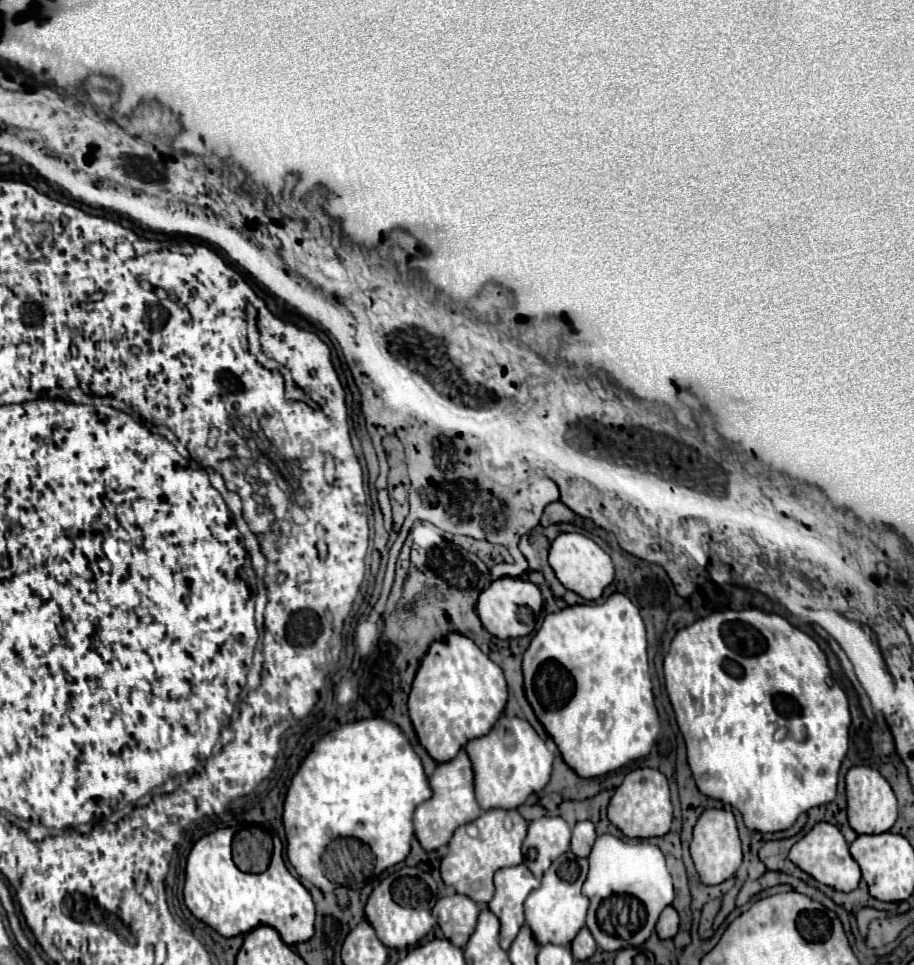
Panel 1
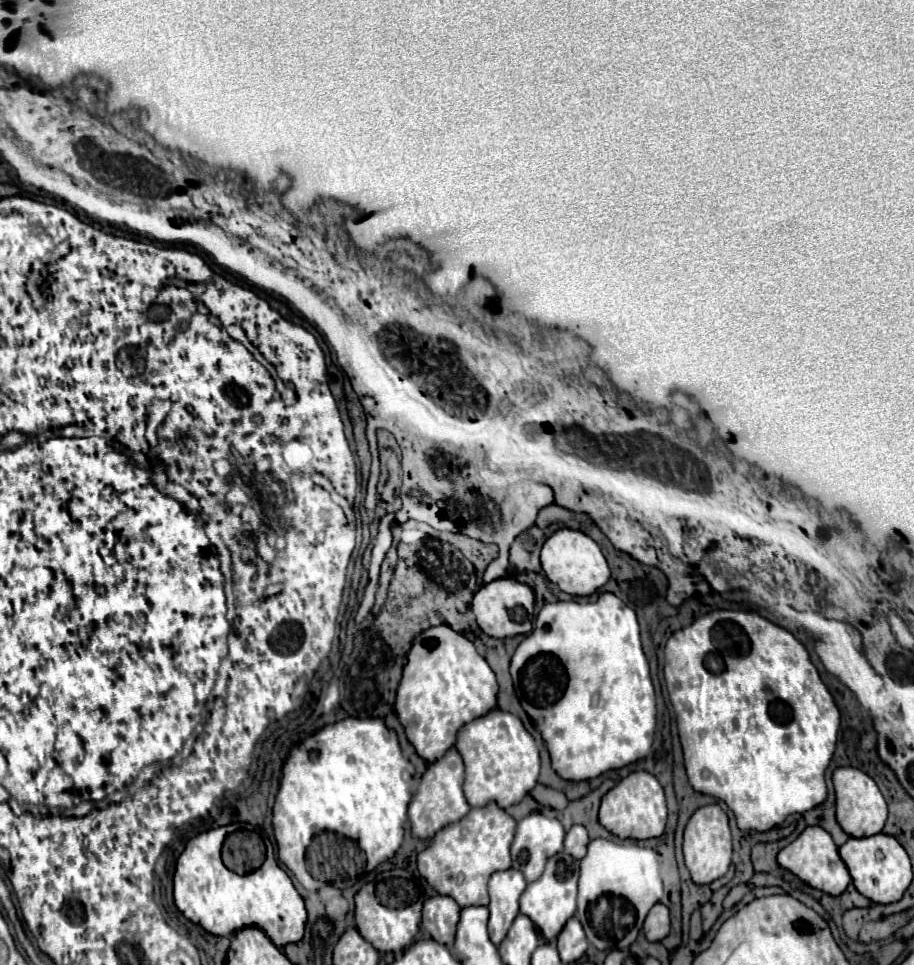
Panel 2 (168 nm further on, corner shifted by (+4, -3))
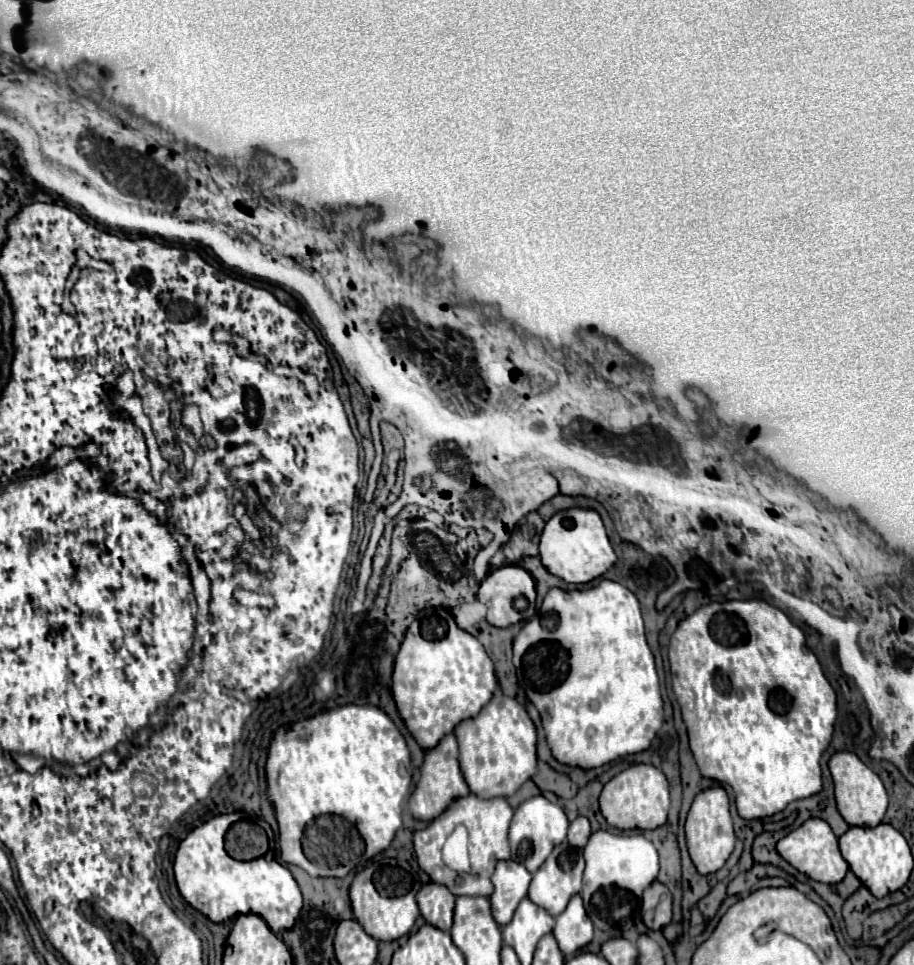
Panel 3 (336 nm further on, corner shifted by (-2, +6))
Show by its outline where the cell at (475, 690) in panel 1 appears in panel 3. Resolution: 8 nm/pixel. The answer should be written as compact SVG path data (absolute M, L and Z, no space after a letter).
M422 611L406 629L394 659L392 695L404 725L422 749L432 749L462 719L476 717L496 689L494 665L482 643L460 629L450 611Z

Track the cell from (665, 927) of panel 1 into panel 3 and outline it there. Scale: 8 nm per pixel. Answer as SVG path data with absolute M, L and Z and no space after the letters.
M654 881L646 891L642 899L642 921L648 929L662 929L672 919L672 895L670 891L660 883Z

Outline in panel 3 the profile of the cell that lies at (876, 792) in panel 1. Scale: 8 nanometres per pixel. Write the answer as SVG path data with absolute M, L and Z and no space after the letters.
M838 751L830 757L828 769L834 779L834 793L836 793L836 805L840 815L848 825L858 825L858 827L876 827L886 809L888 809L888 793L880 781L880 777L868 769L856 753L850 751Z

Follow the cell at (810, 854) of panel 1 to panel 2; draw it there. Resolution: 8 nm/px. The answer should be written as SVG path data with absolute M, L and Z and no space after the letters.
M808 826L794 842L782 848L778 854L778 862L784 868L788 868L792 874L796 874L800 880L810 884L812 888L828 892L832 896L840 896L852 882L850 872L838 854L838 846L834 844L832 836L820 826Z

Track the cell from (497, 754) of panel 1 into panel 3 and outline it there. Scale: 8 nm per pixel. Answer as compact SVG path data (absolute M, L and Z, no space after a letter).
M506 695L492 697L480 715L460 721L454 729L454 733L458 739L458 761L460 761L462 777L468 783L470 791L482 799L508 797L536 773L536 739L538 739L536 727L532 723L532 719L528 717L526 709L512 697L506 697Z

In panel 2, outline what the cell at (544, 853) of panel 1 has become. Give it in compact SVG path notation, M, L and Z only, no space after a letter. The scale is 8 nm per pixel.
M532 812L522 818L512 842L512 868L520 870L528 882L540 878L546 860L564 848L564 828L556 818Z

